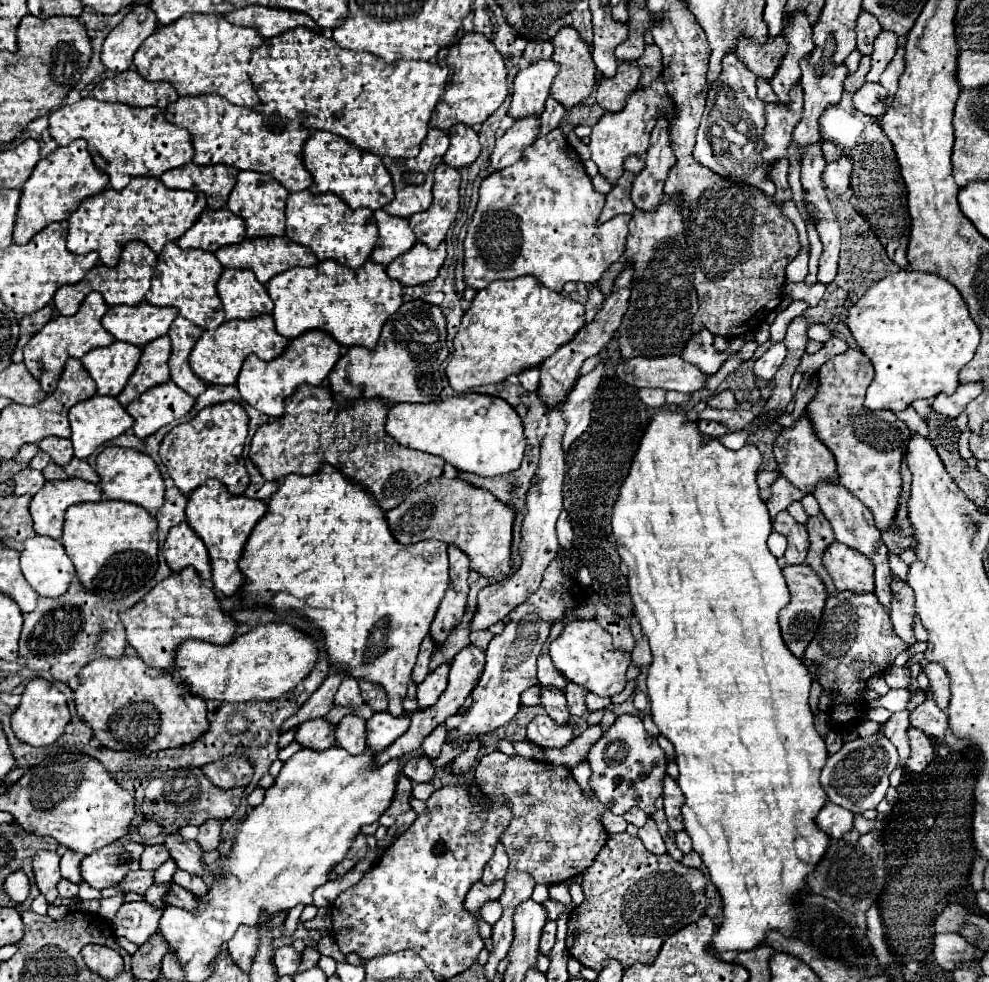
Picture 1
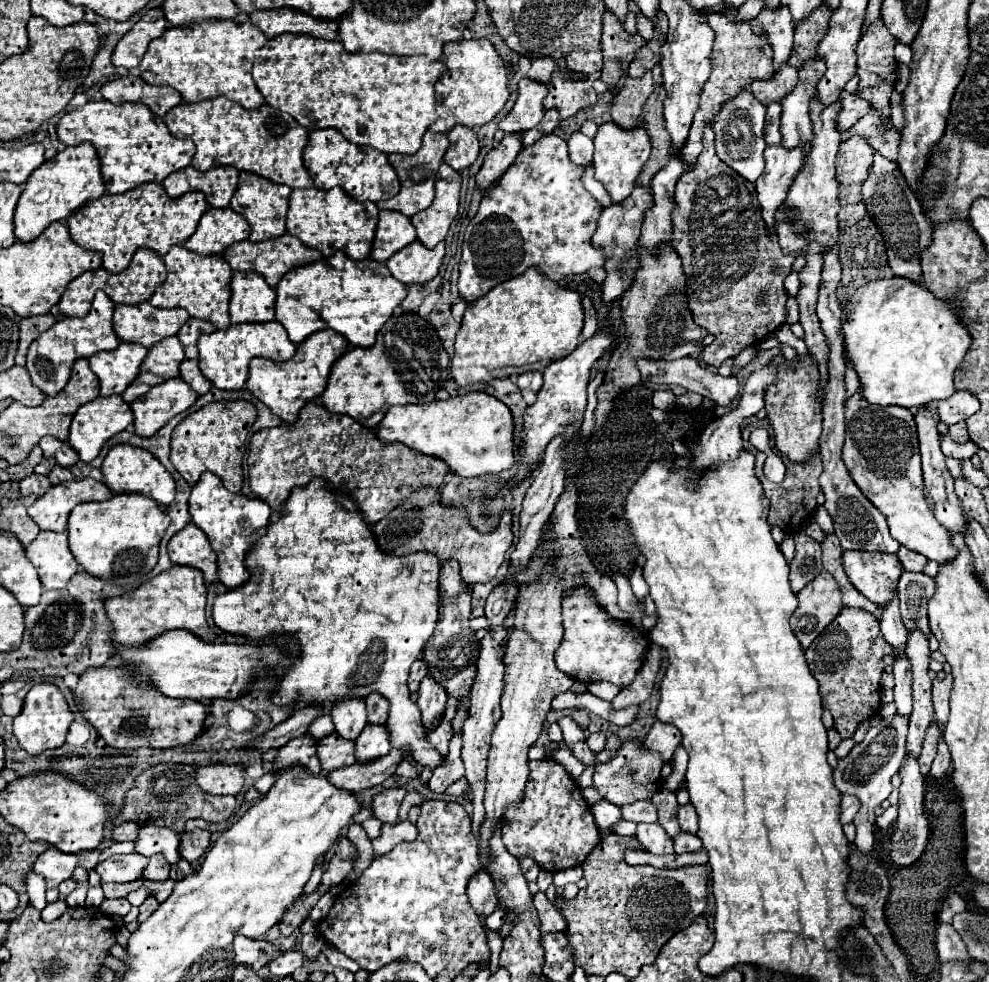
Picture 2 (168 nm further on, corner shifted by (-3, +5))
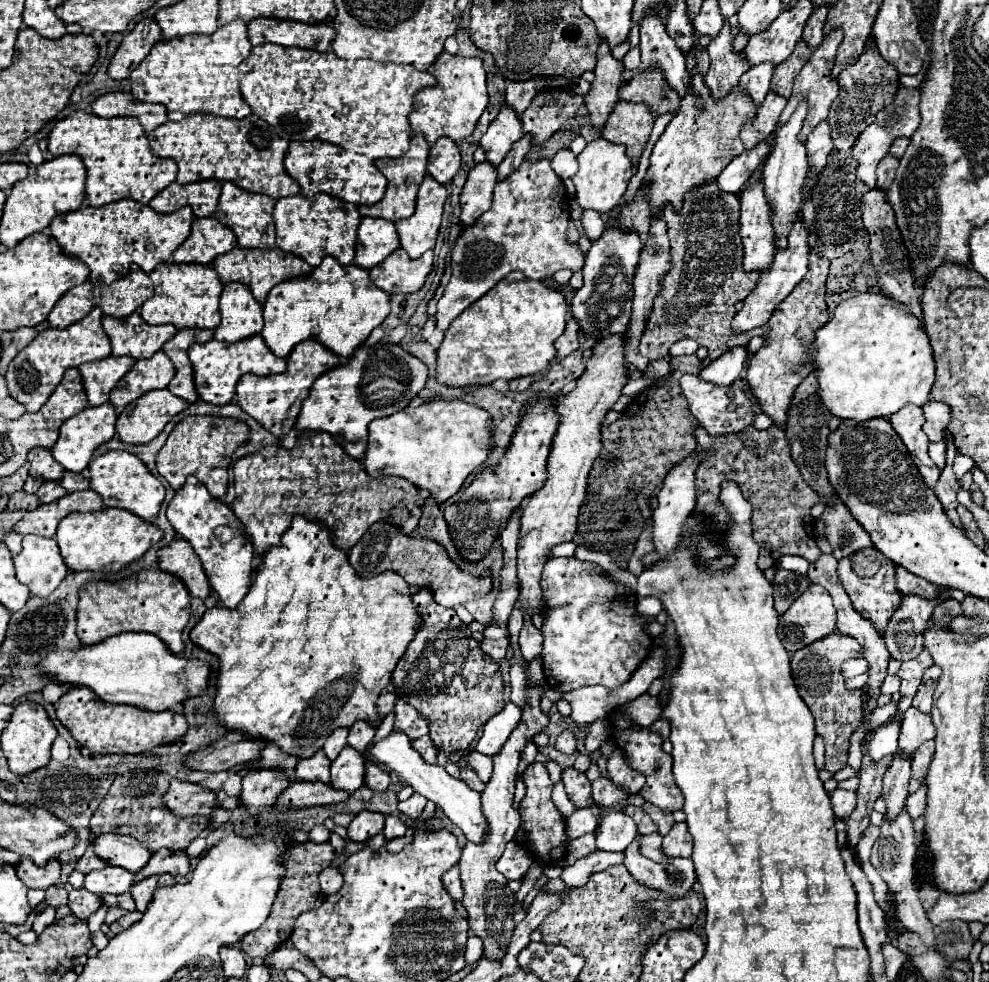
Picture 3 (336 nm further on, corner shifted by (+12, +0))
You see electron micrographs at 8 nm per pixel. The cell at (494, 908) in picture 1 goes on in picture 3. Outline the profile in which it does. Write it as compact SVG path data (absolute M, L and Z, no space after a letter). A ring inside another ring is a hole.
M470 934L470 938L468 938L468 944L466 944L466 954L464 954L466 966L470 966L470 964L476 964L480 958L482 958L482 942L480 942L480 938L478 938L478 936Z

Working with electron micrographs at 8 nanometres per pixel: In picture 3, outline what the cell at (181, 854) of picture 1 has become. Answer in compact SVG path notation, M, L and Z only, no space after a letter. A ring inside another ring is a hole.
M100 834L92 840L98 858L110 866L120 866L130 872L138 872L150 860L150 852L132 836L124 834Z

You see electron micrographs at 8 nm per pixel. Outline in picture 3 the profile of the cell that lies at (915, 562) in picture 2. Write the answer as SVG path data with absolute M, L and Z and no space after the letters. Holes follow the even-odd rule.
M902 566L896 568L896 586L900 590L900 594L916 594L922 598L940 598L940 590L938 586L932 586L930 582L908 574L908 570L904 570Z

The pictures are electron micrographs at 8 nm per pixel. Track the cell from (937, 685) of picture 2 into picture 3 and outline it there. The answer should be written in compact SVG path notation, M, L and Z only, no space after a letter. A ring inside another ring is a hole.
M912 706L904 714L898 752L904 758L912 758L912 754L918 750L918 746L924 744L926 740L932 740L934 734L936 734L936 730L934 730L932 718Z

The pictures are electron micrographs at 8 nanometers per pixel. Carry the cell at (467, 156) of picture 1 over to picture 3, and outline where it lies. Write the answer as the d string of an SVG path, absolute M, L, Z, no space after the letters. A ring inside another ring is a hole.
M440 138L430 148L428 158L428 174L440 182L448 184L460 170L460 148L450 138Z

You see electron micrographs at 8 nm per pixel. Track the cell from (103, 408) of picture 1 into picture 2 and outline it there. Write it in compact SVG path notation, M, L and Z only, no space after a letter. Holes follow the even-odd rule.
M111 395L111 397L97 397L85 405L81 405L77 409L77 413L73 415L73 423L71 423L71 435L69 435L69 445L79 453L81 461L89 463L93 461L103 443L117 435L119 431L123 431L127 425L133 423L133 413L131 413L131 407L121 399L121 395Z

